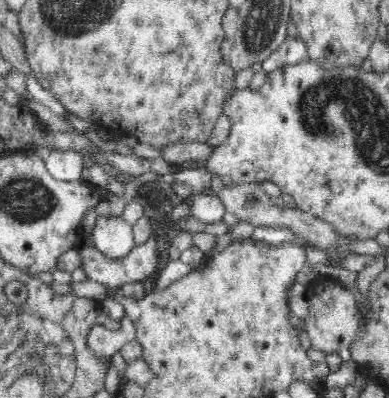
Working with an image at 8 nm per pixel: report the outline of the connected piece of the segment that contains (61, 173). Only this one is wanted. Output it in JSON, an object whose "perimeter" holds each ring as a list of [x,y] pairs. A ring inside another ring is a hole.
{"perimeter":[[[51,151],[44,154],[44,160],[50,175],[62,182],[82,179],[82,171],[90,164],[84,155],[77,151]]]}

